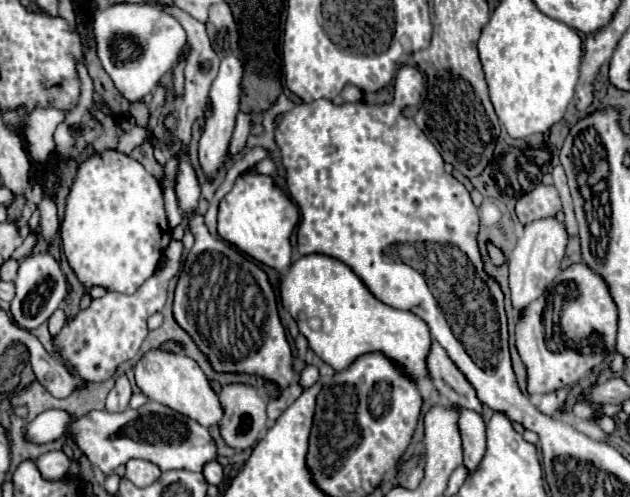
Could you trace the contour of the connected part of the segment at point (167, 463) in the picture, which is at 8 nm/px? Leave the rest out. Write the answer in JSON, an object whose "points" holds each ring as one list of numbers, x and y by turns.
{"points":[[148,400,138,410,128,408,118,414,92,410,78,418,66,410,46,410,24,426,24,438,32,444,48,444,58,438,72,438,92,466,104,470,104,474,106,470,116,470,132,458,154,462,160,470,176,468,190,472,202,472,206,462,216,460,216,444,204,426,154,400]]}

